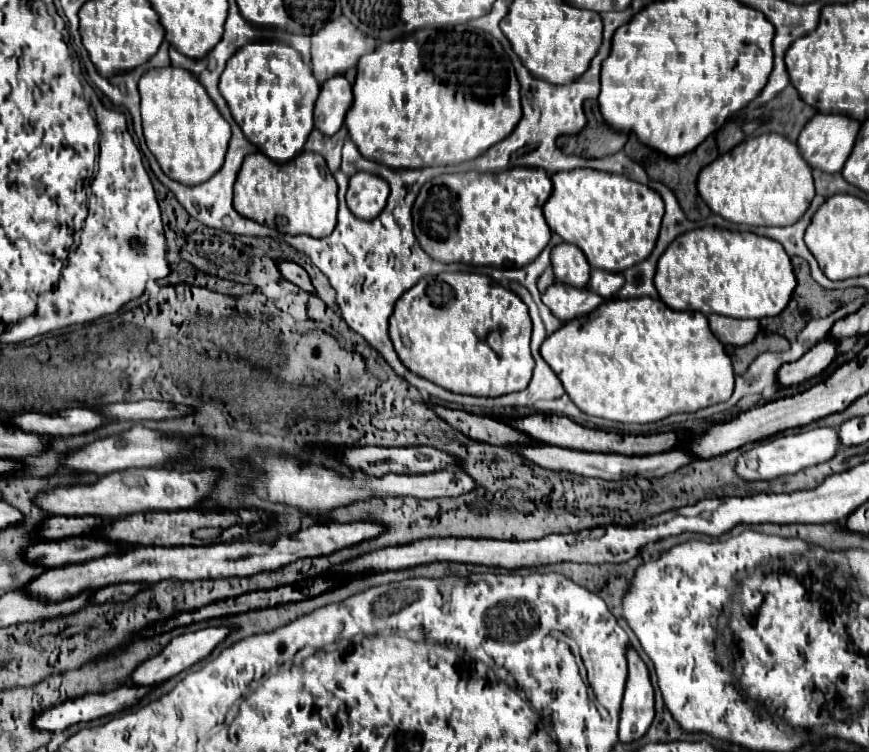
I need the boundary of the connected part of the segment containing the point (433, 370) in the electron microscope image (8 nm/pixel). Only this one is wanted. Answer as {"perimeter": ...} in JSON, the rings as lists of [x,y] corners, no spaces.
{"perimeter":[[[455,271],[423,277],[423,281],[403,293],[395,303],[395,311],[389,317],[389,337],[407,369],[453,393],[497,397],[521,391],[529,385],[535,367],[529,351],[531,317],[527,305],[523,305],[511,289],[501,287],[497,281],[481,273]]]}

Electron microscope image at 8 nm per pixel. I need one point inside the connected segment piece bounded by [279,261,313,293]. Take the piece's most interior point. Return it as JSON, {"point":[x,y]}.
{"point":[291,271]}

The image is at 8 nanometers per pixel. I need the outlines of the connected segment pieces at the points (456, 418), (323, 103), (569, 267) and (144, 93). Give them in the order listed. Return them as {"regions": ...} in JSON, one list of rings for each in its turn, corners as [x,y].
{"regions":[[[[429,405],[435,409],[435,413],[445,419],[453,429],[459,433],[475,439],[475,441],[487,441],[493,445],[515,445],[523,441],[531,441],[525,433],[511,429],[511,425],[503,421],[495,421],[491,417],[481,417],[481,415],[471,415],[467,411],[457,411],[441,405]]],[[[335,75],[335,77],[327,79],[327,81],[321,85],[319,97],[317,97],[317,101],[315,101],[315,129],[319,129],[319,131],[325,133],[325,135],[337,133],[339,127],[343,125],[343,121],[345,121],[345,113],[349,111],[351,101],[353,101],[351,83],[349,83],[343,75]]],[[[561,243],[551,253],[551,267],[555,271],[557,281],[571,285],[571,287],[585,287],[589,283],[591,265],[583,251],[577,245]]],[[[173,65],[149,69],[139,81],[139,93],[143,135],[167,177],[183,185],[197,185],[211,179],[223,165],[231,127],[193,73]]]]}

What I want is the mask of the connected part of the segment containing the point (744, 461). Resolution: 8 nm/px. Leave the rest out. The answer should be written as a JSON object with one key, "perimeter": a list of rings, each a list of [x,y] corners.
{"perimeter":[[[817,427],[817,429],[809,429],[797,435],[785,435],[785,437],[775,437],[773,441],[767,441],[763,445],[753,447],[751,451],[743,453],[737,463],[735,463],[735,473],[739,473],[739,477],[743,477],[745,481],[769,481],[781,475],[791,475],[797,473],[805,467],[813,467],[819,465],[827,459],[831,459],[835,455],[835,451],[839,449],[839,441],[837,441],[837,429],[829,429],[829,427]]]}

